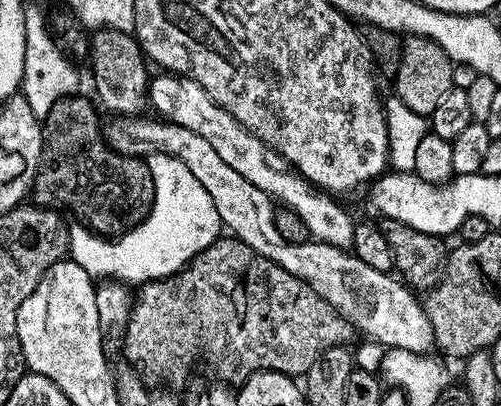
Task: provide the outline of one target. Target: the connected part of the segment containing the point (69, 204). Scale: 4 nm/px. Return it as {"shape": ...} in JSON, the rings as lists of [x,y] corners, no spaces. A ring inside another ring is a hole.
{"shape":[[[82,95],[63,97],[40,120],[42,153],[31,199],[36,206],[73,214],[78,224],[109,239],[125,234],[147,216],[147,204],[153,198],[153,178],[144,158],[121,155],[105,142],[102,120],[97,120],[98,108]]]}

